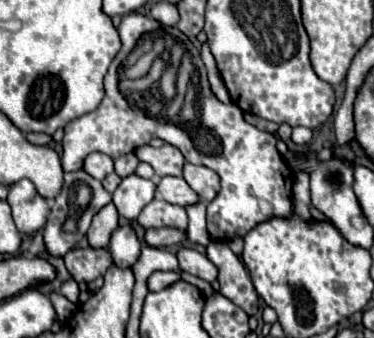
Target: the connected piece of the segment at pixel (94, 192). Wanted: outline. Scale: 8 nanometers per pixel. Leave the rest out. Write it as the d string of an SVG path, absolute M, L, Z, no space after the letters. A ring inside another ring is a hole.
M76 170L76 172L66 172L64 174L64 186L60 190L60 194L54 198L52 202L52 208L50 208L50 216L46 220L46 226L44 226L44 246L48 250L48 254L52 256L58 256L62 258L68 250L72 250L88 232L88 226L90 226L90 220L92 216L112 200L112 196L102 188L102 182L88 176L84 170ZM80 186L88 186L90 188L90 200L86 206L80 206L76 202L76 192Z

